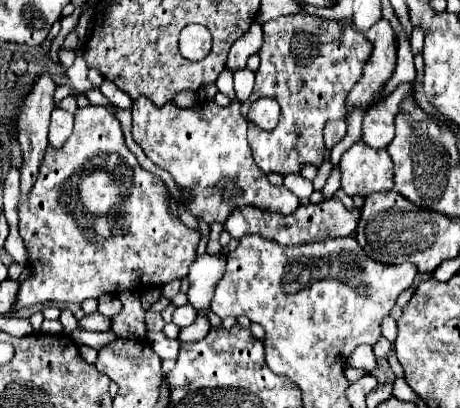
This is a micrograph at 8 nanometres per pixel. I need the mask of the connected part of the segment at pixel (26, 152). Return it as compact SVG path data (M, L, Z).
M42 72L40 78L36 80L32 92L26 98L26 108L22 110L20 120L18 120L18 128L20 128L18 142L20 142L20 148L22 148L22 156L24 156L24 164L20 168L20 192L22 194L28 194L32 190L32 186L38 178L40 162L42 162L42 158L46 154L46 148L48 148L48 124L50 124L50 112L54 110L54 104L52 104L54 88L56 88L56 84L50 78L50 74Z

